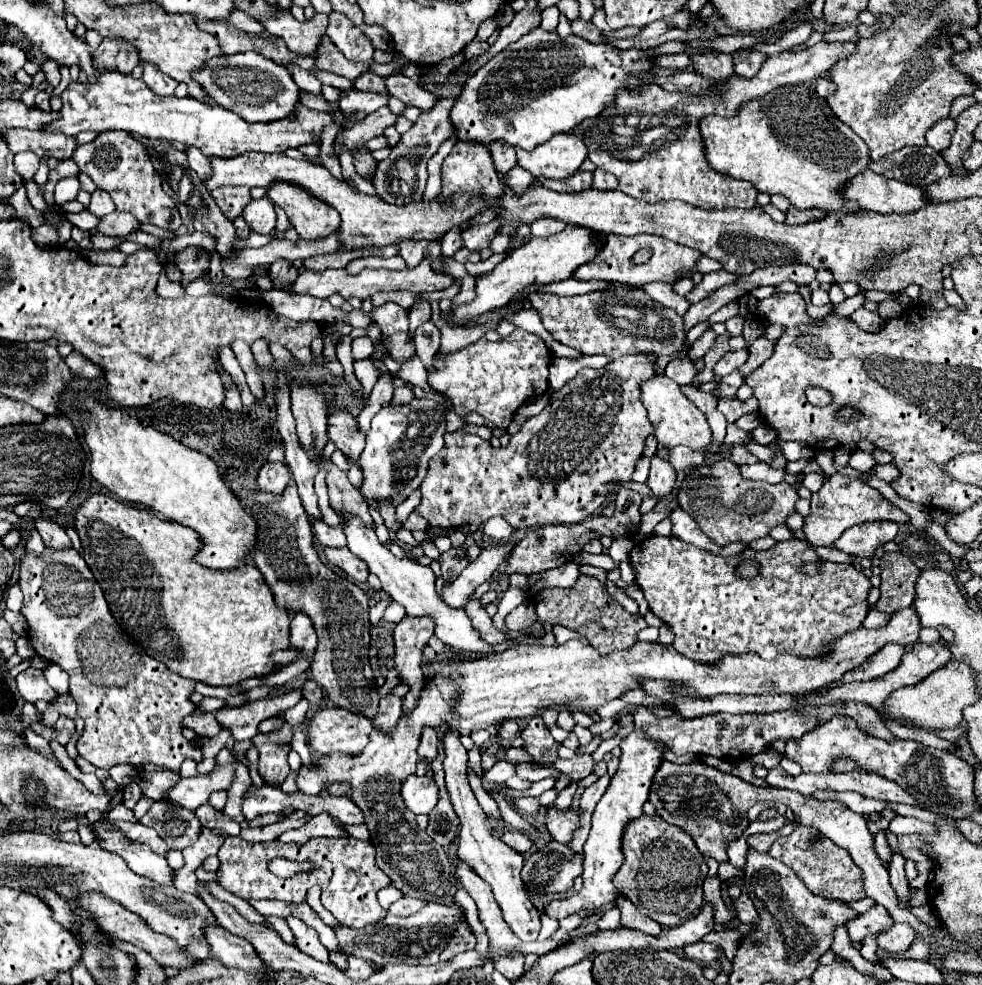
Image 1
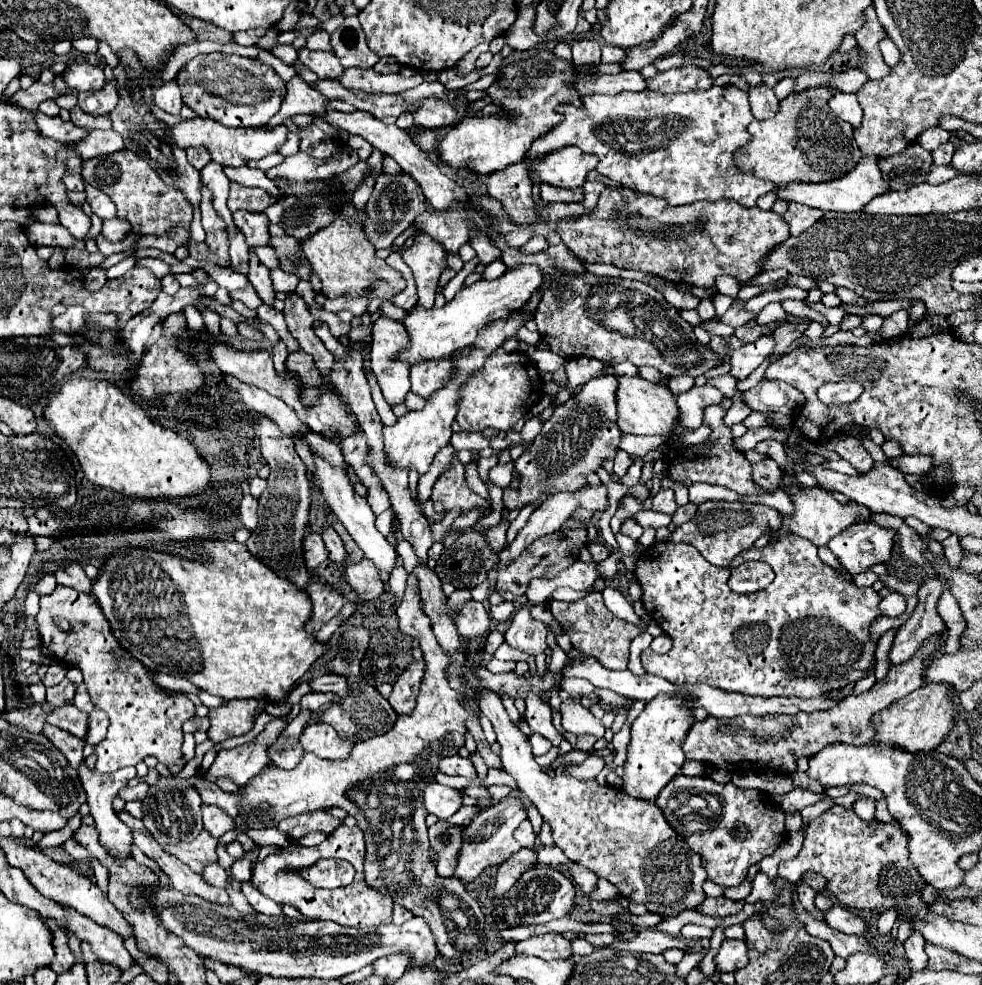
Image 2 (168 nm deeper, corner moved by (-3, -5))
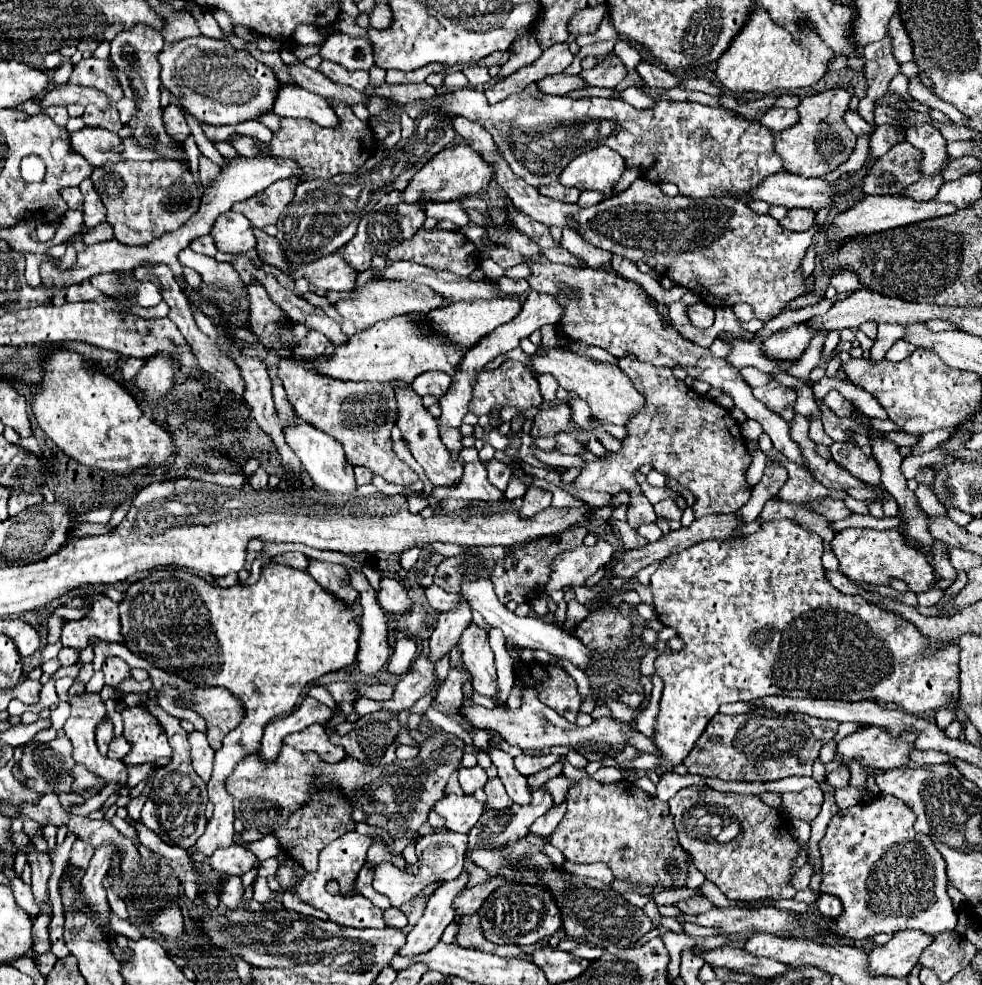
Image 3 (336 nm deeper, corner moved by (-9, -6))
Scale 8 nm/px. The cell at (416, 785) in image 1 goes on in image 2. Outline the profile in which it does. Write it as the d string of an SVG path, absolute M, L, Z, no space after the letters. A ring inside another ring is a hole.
M430 782L424 790L424 808L438 818L450 818L462 806L460 794L454 788L442 786L438 782Z

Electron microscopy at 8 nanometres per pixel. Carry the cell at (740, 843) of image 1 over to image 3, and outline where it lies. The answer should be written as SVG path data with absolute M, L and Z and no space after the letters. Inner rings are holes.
M878 795L870 803L858 803L850 809L842 809L832 817L826 839L820 841L822 857L822 893L836 895L842 901L842 917L818 919L816 929L820 935L838 935L850 941L874 937L878 933L896 933L902 929L918 929L928 935L942 931L954 931L956 911L946 893L946 867L940 851L930 843L928 835L914 831L914 813L906 803L894 795Z

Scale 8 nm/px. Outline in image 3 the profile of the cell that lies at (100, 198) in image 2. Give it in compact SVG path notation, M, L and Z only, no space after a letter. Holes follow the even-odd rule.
M86 179L86 181L80 185L80 191L82 191L82 195L84 195L84 207L82 207L82 211L84 211L84 223L86 223L86 227L92 229L92 227L104 223L104 219L106 219L106 209L104 209L104 205L102 205L98 193L94 191L92 181Z

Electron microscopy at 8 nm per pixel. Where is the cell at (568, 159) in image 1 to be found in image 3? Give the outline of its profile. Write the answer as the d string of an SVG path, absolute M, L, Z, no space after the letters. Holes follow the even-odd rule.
M596 147L570 161L560 175L560 183L566 187L578 187L580 191L592 189L608 195L624 171L626 161L622 155L608 147Z

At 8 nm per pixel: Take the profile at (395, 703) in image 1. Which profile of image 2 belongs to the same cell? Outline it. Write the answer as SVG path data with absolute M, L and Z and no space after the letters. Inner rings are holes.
M424 660L412 662L412 666L408 666L404 670L404 674L398 676L394 690L388 698L388 702L396 710L396 714L408 714L408 710L412 710L412 706L416 706L416 694L420 690L422 676L424 676Z

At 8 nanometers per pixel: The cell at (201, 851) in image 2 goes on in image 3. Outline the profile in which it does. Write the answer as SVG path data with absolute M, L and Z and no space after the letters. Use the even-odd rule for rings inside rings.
M230 845L226 849L218 849L218 851L214 851L212 857L206 857L202 853L200 855L194 853L194 859L196 861L208 861L214 869L224 871L228 875L244 875L258 865L256 855L242 845Z

